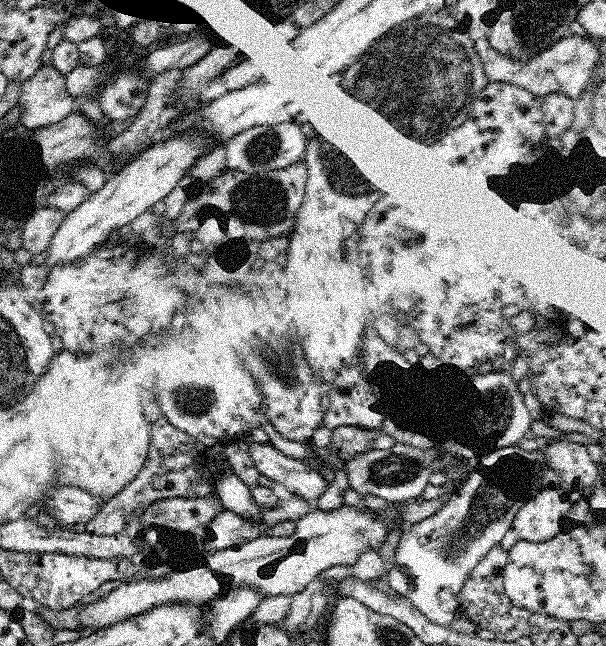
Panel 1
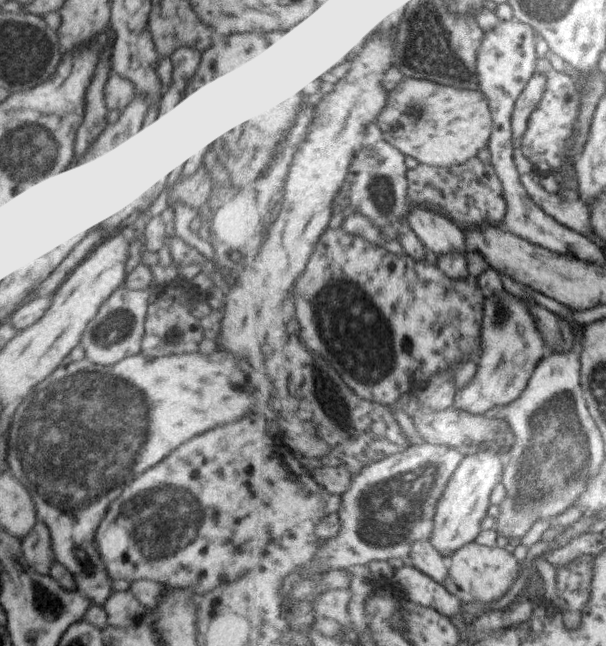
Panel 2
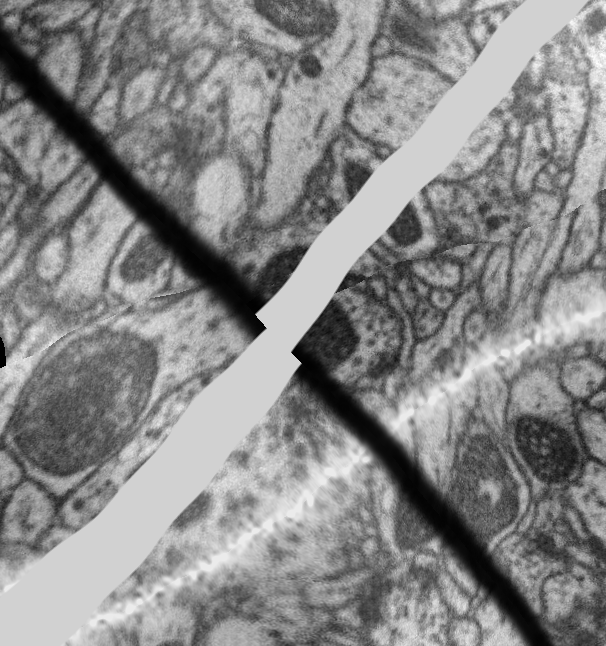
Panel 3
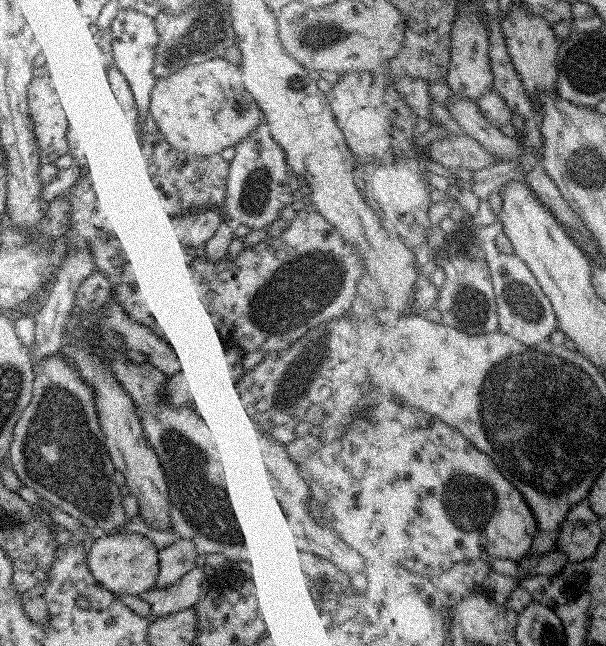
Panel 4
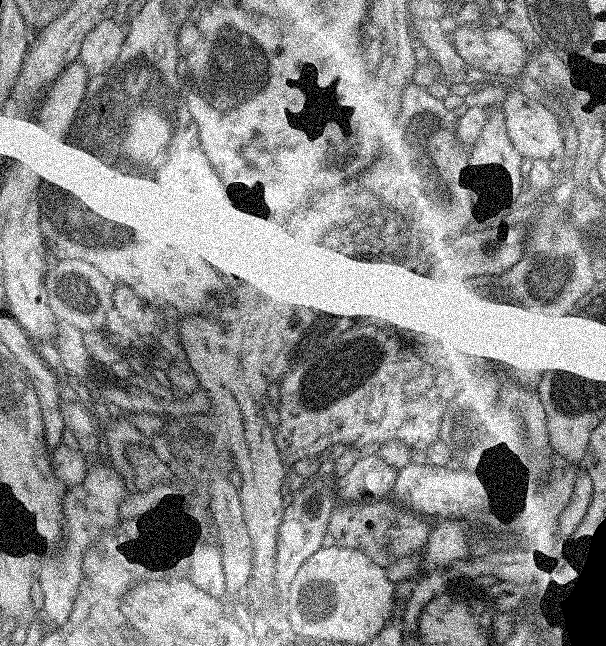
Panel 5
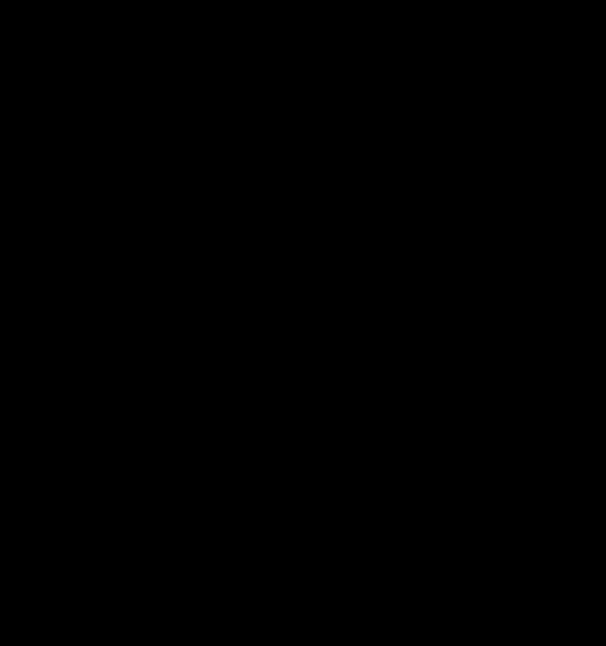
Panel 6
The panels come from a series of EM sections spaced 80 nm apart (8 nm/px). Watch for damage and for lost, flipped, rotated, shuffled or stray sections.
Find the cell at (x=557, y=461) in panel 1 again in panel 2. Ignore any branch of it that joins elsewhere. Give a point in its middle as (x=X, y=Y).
(x=429, y=562)

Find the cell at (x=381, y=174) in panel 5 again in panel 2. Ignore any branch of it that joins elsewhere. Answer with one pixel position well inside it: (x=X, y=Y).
(x=334, y=479)

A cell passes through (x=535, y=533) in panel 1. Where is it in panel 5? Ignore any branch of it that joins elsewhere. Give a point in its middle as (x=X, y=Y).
(x=534, y=129)

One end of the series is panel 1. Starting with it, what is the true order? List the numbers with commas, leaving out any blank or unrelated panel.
1, 3, 4, 2, 5

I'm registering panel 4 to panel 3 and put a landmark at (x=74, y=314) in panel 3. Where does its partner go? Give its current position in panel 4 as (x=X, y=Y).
(x=592, y=343)

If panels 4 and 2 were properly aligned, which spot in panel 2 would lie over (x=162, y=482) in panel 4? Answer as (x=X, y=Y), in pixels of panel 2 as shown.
(x=450, y=500)

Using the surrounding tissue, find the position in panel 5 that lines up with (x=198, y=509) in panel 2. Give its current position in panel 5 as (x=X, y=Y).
(x=257, y=92)

